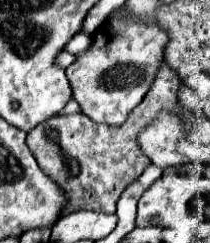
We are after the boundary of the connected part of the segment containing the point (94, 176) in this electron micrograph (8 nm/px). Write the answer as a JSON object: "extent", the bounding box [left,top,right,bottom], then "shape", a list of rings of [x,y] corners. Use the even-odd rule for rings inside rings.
{"extent":[27,61,193,215],"shape":[[[161,61],[161,69],[157,71],[157,77],[149,93],[143,97],[141,105],[133,109],[125,125],[115,127],[105,123],[93,123],[83,113],[75,113],[75,115],[49,117],[37,129],[27,133],[27,145],[33,151],[39,167],[65,193],[67,205],[63,207],[63,215],[81,209],[101,211],[107,215],[115,213],[117,201],[125,191],[125,187],[137,181],[139,175],[149,165],[147,157],[137,145],[137,133],[145,125],[149,125],[159,111],[177,111],[183,119],[193,115],[193,111],[179,105],[177,99],[179,85],[181,85],[179,75],[167,65],[167,61]]]}

